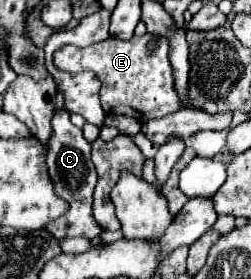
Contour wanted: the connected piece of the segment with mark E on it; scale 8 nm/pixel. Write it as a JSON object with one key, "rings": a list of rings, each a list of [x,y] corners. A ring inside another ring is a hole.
{"rings":[[[145,33],[143,37],[133,37],[129,41],[119,41],[119,39],[109,37],[105,41],[79,49],[79,55],[81,55],[81,59],[77,61],[79,71],[93,71],[99,77],[99,81],[103,83],[101,103],[103,103],[105,113],[127,115],[127,117],[133,117],[133,119],[145,123],[149,119],[159,119],[159,117],[165,117],[165,115],[181,109],[177,91],[173,91],[173,69],[169,63],[169,39],[167,37],[149,35],[149,33]]]}

